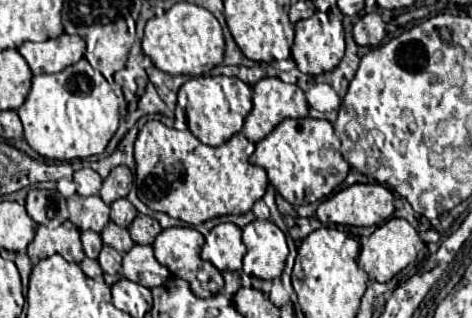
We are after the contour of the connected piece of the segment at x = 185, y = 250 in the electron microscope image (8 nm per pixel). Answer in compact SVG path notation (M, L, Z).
M171 227L171 229L163 229L157 235L153 249L155 249L155 259L161 265L165 265L173 275L189 281L191 291L197 297L211 297L223 289L223 277L221 277L217 267L213 267L211 263L201 259L203 243L205 243L205 239L197 229L193 229L193 227Z

